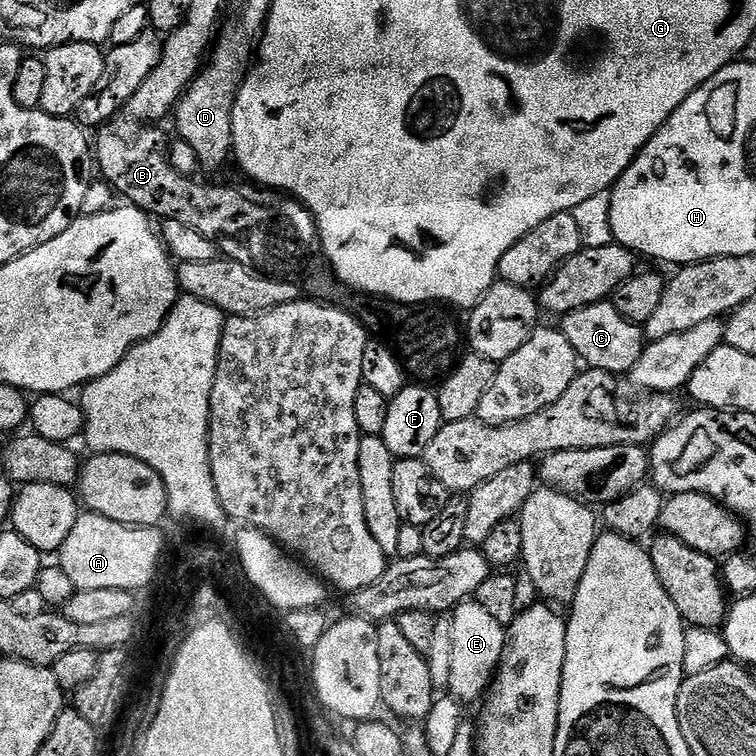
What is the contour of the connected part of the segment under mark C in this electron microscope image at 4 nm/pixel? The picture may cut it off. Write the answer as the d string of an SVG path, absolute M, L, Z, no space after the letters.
M612 302L591 304L577 312L569 312L563 317L562 331L566 342L574 346L577 357L583 363L585 360L589 369L605 373L609 377L630 373L642 358L646 347L645 329L622 318Z

